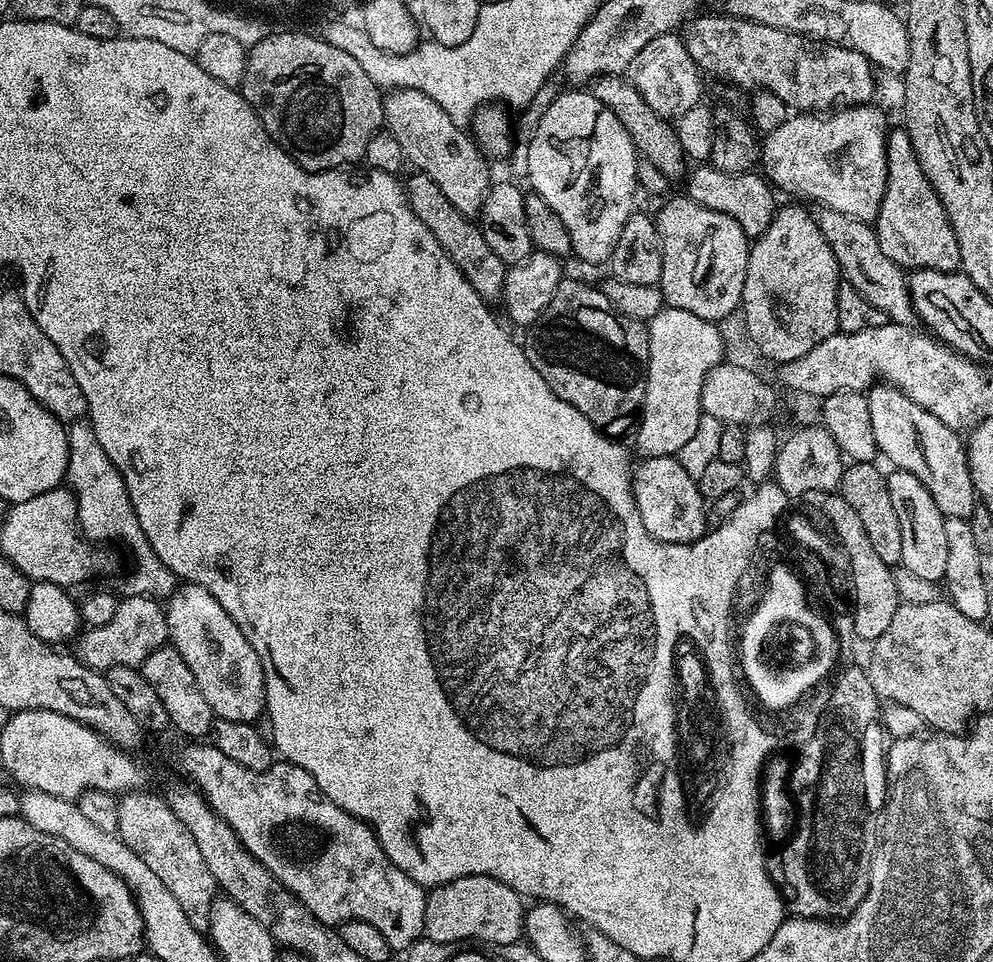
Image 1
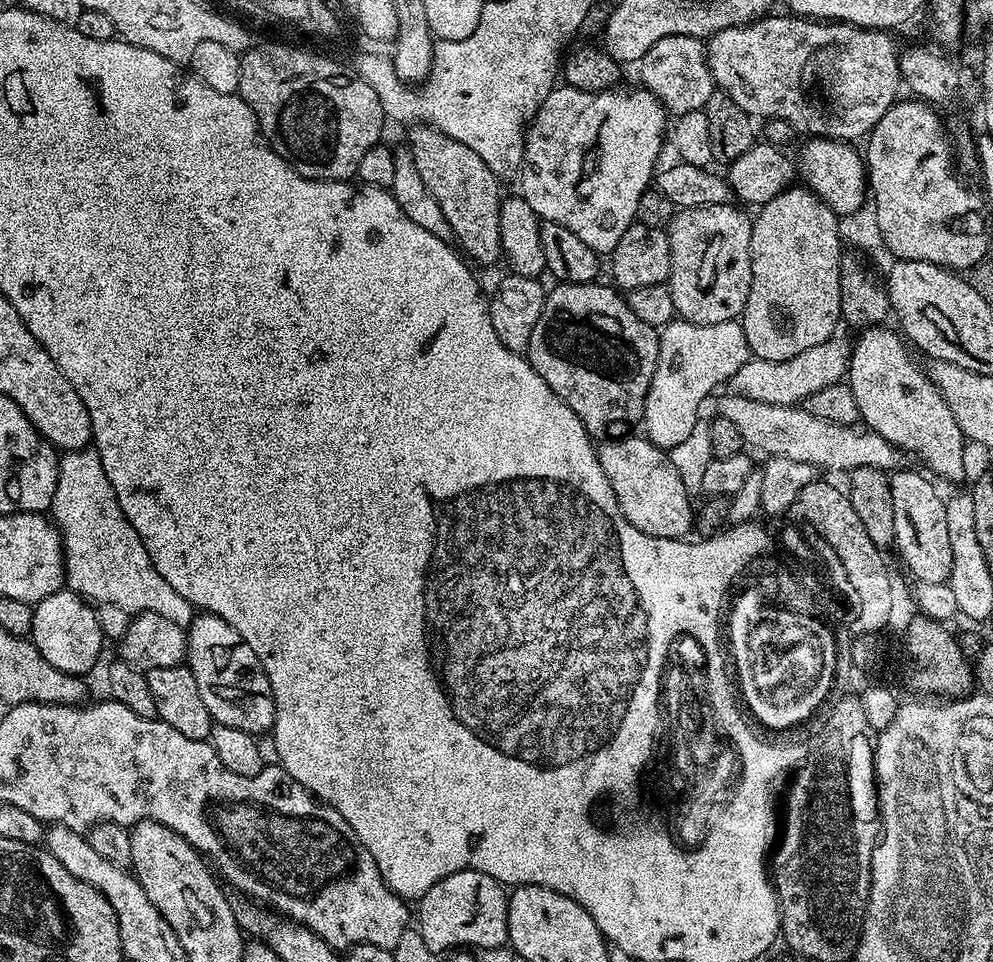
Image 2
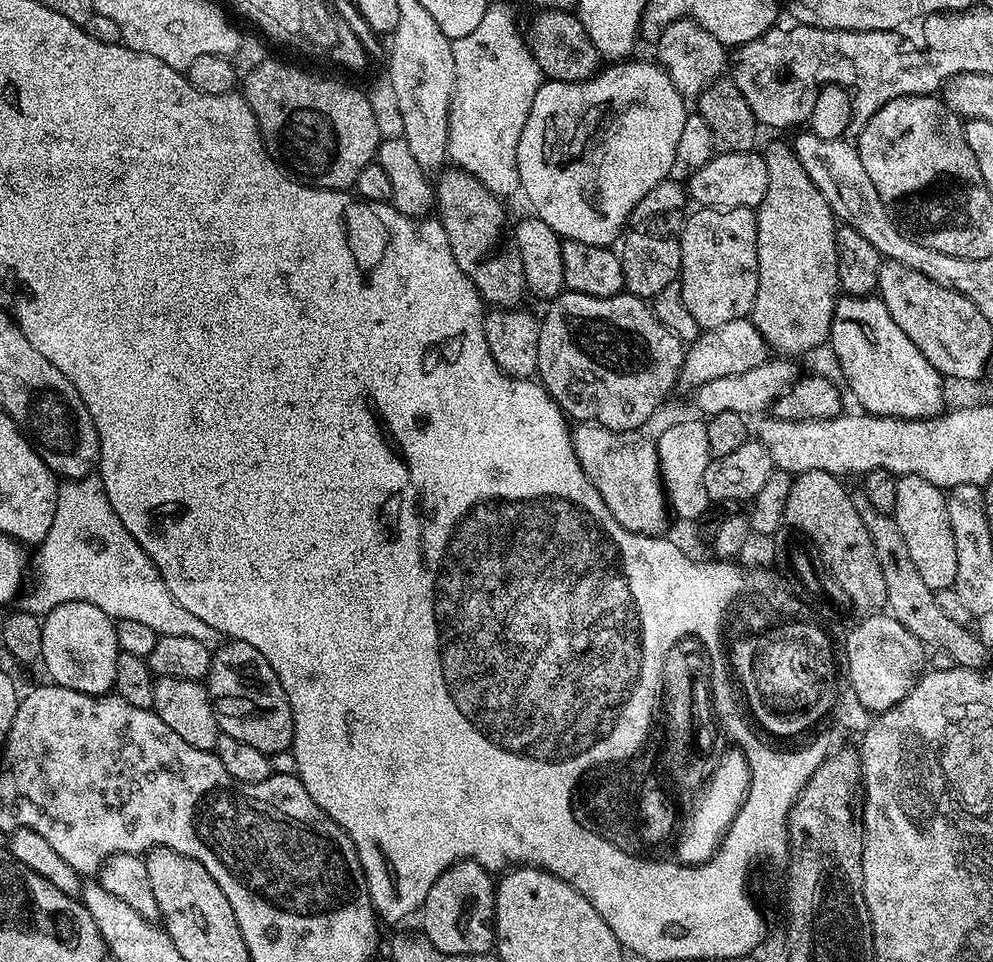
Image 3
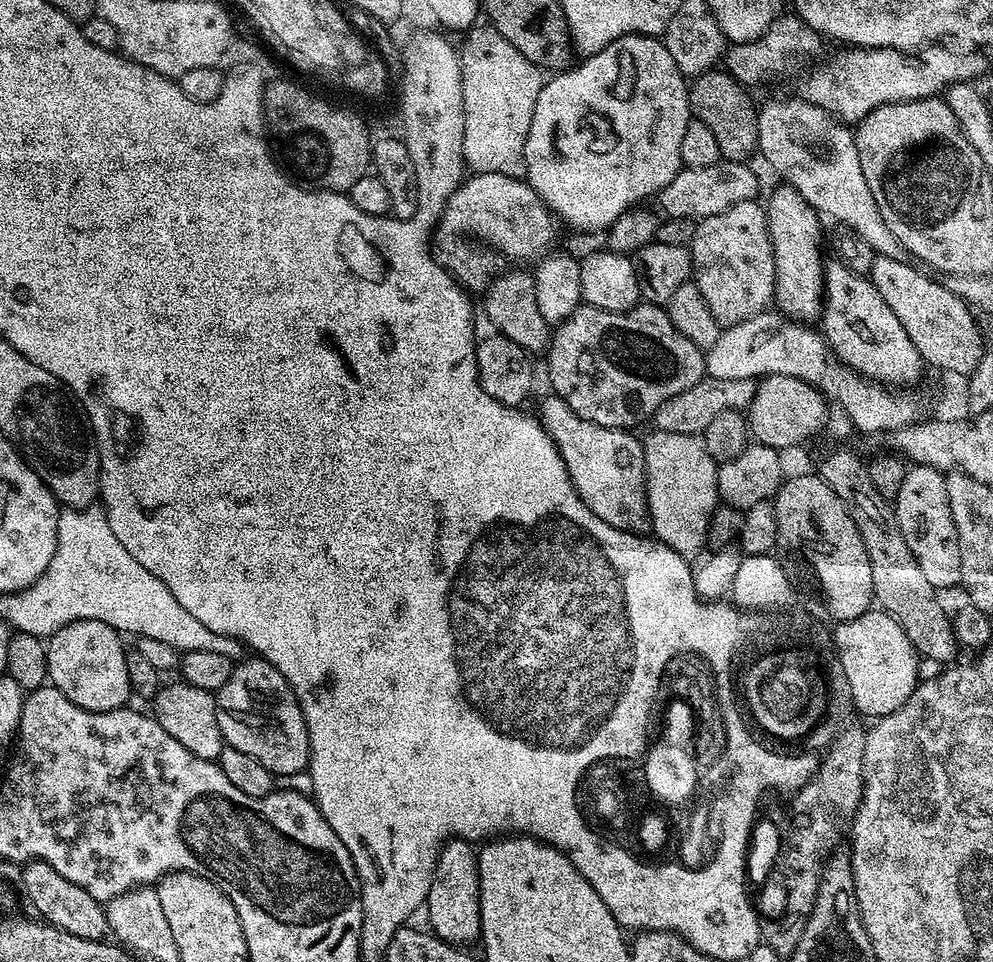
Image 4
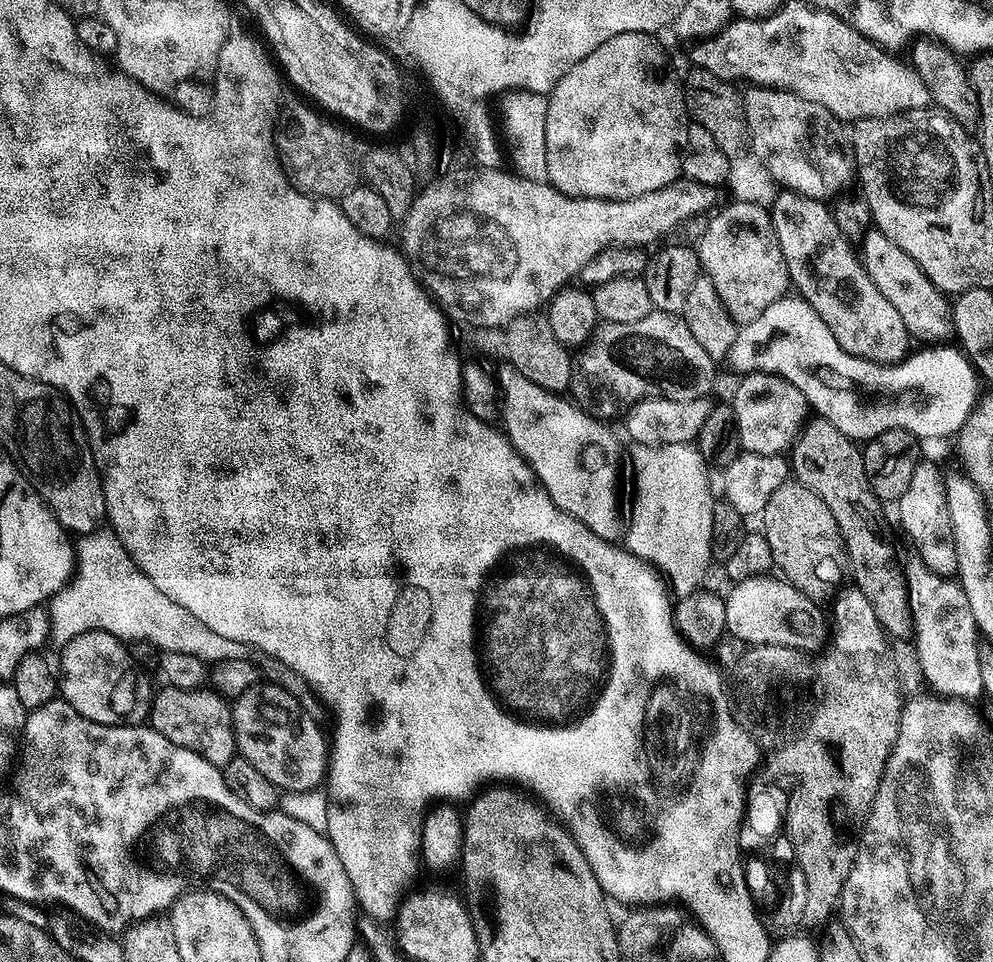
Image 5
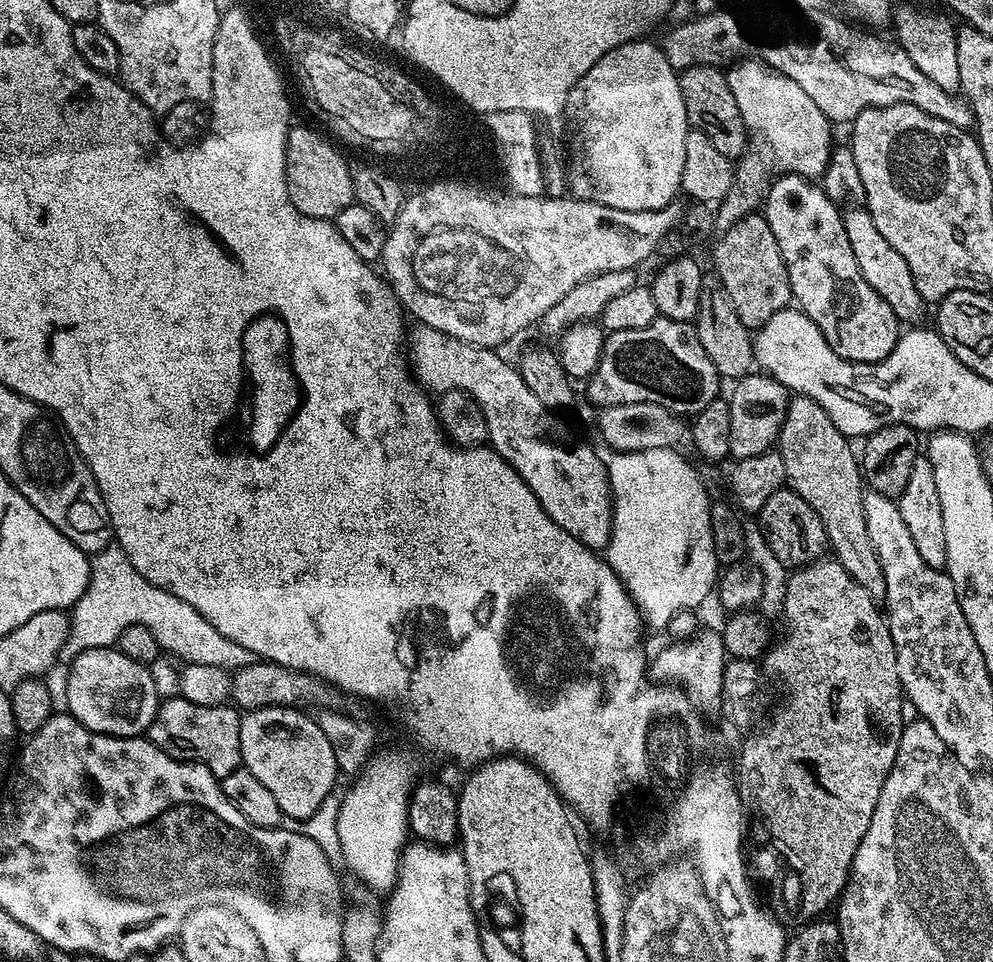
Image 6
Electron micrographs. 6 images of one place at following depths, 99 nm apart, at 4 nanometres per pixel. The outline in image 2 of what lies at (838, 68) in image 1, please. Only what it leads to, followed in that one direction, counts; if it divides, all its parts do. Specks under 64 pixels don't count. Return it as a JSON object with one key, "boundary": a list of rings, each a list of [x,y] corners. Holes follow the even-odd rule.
{"boundary":[[[769,14],[761,19],[754,20],[750,24],[734,26],[726,30],[718,30],[718,34],[707,37],[706,47],[708,50],[708,65],[712,75],[712,83],[719,91],[726,93],[742,110],[746,110],[753,118],[784,119],[797,133],[802,132],[812,138],[831,138],[845,142],[856,142],[856,139],[867,137],[873,126],[890,110],[890,106],[896,103],[898,93],[901,90],[902,81],[900,76],[901,53],[896,52],[896,44],[891,40],[889,33],[884,30],[873,30],[871,28],[858,28],[855,24],[842,24],[839,22],[817,22],[811,18],[801,18],[795,14],[783,14],[775,16]]]}

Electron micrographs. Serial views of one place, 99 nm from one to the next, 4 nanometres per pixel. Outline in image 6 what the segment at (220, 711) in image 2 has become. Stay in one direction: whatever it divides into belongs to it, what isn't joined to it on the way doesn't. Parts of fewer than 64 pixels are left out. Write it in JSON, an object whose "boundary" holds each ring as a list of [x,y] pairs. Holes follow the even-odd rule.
{"boundary":[[[270,705],[268,708],[254,708],[245,711],[240,718],[240,737],[242,738],[242,754],[240,755],[243,767],[250,770],[250,774],[254,774],[254,778],[258,778],[258,782],[262,782],[262,786],[266,786],[266,790],[270,790],[270,794],[274,794],[278,806],[284,812],[285,817],[292,816],[297,822],[303,822],[308,819],[310,814],[314,814],[318,810],[318,806],[322,806],[322,802],[326,798],[326,794],[330,794],[337,787],[336,776],[338,777],[338,769],[334,750],[331,749],[330,742],[326,740],[325,734],[316,725],[315,719],[311,715],[307,716],[307,711],[299,708],[283,708],[278,705]]]}

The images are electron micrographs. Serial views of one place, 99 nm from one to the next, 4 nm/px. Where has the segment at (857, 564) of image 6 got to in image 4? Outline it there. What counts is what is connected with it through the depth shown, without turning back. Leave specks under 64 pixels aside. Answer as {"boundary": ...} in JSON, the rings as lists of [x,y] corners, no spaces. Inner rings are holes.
{"boundary":[[[836,448],[825,454],[818,474],[828,483],[830,490],[842,498],[846,510],[850,510],[850,518],[854,518],[854,526],[858,526],[858,534],[862,534],[866,554],[870,554],[870,570],[874,572],[875,603],[901,624],[925,661],[937,660],[940,666],[951,665],[957,659],[958,645],[949,613],[944,613],[943,606],[932,597],[935,595],[930,582],[926,582],[918,562],[914,562],[914,554],[910,554],[902,530],[898,530],[896,509],[878,494],[878,490],[874,490],[867,463],[863,459],[860,461],[848,448]]]}

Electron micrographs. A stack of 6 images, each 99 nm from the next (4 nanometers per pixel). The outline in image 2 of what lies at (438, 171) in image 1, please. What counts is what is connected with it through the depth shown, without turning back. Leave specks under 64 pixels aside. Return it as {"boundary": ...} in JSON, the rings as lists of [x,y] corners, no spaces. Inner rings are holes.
{"boundary":[[[420,122],[417,128],[409,130],[406,144],[414,158],[414,166],[418,166],[418,174],[422,174],[426,190],[438,202],[446,222],[450,222],[450,230],[459,251],[465,257],[473,256],[480,264],[492,264],[496,259],[499,261],[502,256],[500,250],[502,234],[498,230],[498,214],[502,191],[500,192],[501,181],[490,170],[490,166],[486,166],[486,162],[482,162],[482,158],[478,158],[478,154],[474,154],[470,146],[462,146],[462,142],[442,134],[427,122]]]}

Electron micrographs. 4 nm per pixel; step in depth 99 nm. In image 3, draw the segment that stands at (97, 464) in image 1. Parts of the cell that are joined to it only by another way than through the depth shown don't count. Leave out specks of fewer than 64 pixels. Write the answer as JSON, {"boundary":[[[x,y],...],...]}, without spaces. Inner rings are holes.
{"boundary":[[[99,475],[64,480],[59,485],[54,523],[50,525],[50,534],[46,534],[38,552],[40,557],[34,560],[36,581],[32,589],[30,584],[23,593],[23,611],[43,617],[54,610],[54,606],[62,606],[66,602],[88,602],[117,622],[146,622],[157,637],[195,638],[211,649],[221,643],[219,632],[206,626],[202,618],[190,614],[190,610],[178,606],[146,550],[134,542],[130,530],[122,526],[122,518],[114,514],[114,506],[110,506],[110,498],[106,498]]]}

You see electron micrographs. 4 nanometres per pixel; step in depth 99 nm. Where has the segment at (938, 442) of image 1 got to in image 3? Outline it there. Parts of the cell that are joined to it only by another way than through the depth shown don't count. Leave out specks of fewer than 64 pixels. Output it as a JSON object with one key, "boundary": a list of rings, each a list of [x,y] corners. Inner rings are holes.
{"boundary":[[[841,295],[833,312],[833,322],[830,326],[830,347],[836,355],[836,364],[842,375],[848,379],[848,388],[852,396],[861,404],[863,411],[869,416],[898,416],[902,420],[931,420],[945,411],[944,384],[945,377],[940,371],[906,338],[902,326],[890,318],[890,310],[880,301],[879,295],[850,296]]]}

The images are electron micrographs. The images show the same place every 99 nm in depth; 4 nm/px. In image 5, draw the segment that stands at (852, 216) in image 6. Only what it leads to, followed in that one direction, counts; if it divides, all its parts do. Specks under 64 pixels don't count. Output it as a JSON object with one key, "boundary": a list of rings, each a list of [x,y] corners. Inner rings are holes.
{"boundary":[[[872,226],[864,233],[858,255],[866,274],[870,274],[870,282],[874,282],[874,286],[878,286],[879,292],[882,293],[882,298],[886,298],[886,302],[890,302],[890,306],[898,310],[902,322],[906,322],[906,330],[913,341],[924,340],[920,342],[936,346],[947,341],[944,340],[947,336],[953,335],[949,297],[939,292],[934,282],[930,282],[930,278],[926,278],[926,274],[916,265],[914,258],[906,254],[906,250],[894,246],[894,242],[886,238],[886,234],[882,234]]]}

